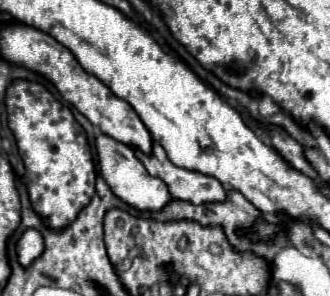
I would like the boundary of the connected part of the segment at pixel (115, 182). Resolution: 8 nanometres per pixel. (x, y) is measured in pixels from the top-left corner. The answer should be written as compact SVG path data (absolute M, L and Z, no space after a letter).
M98 133L96 149L98 149L98 155L100 155L102 179L108 183L112 193L120 201L124 201L126 205L130 205L136 211L160 211L170 201L174 201L174 197L168 191L168 185L158 177L150 177L150 173L146 173L146 167L142 165L142 161L136 157L136 153L128 145L122 145L116 139Z

